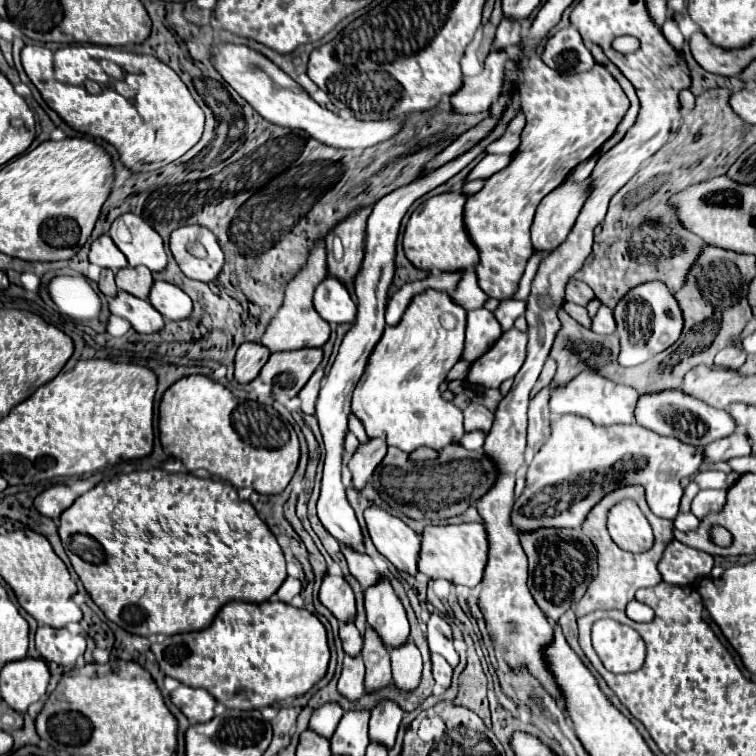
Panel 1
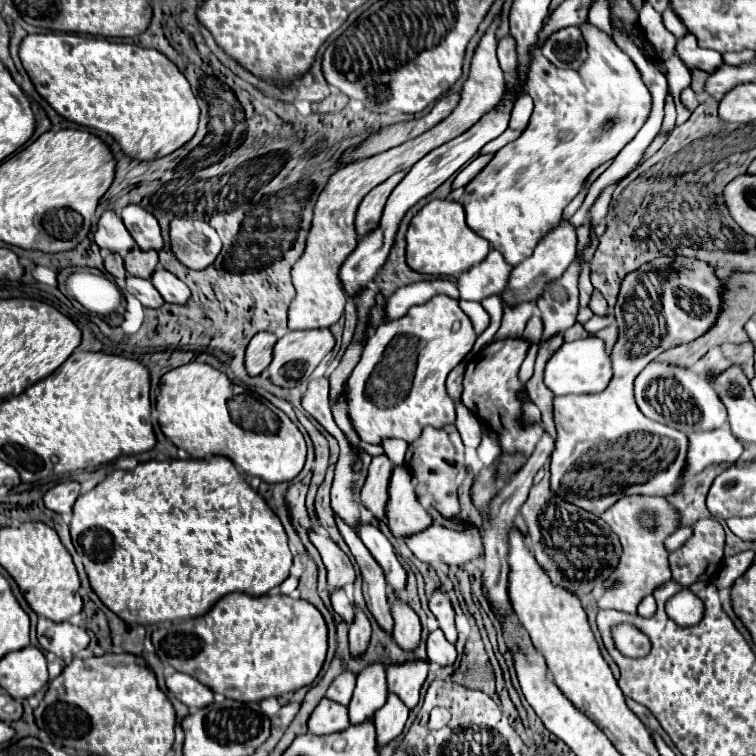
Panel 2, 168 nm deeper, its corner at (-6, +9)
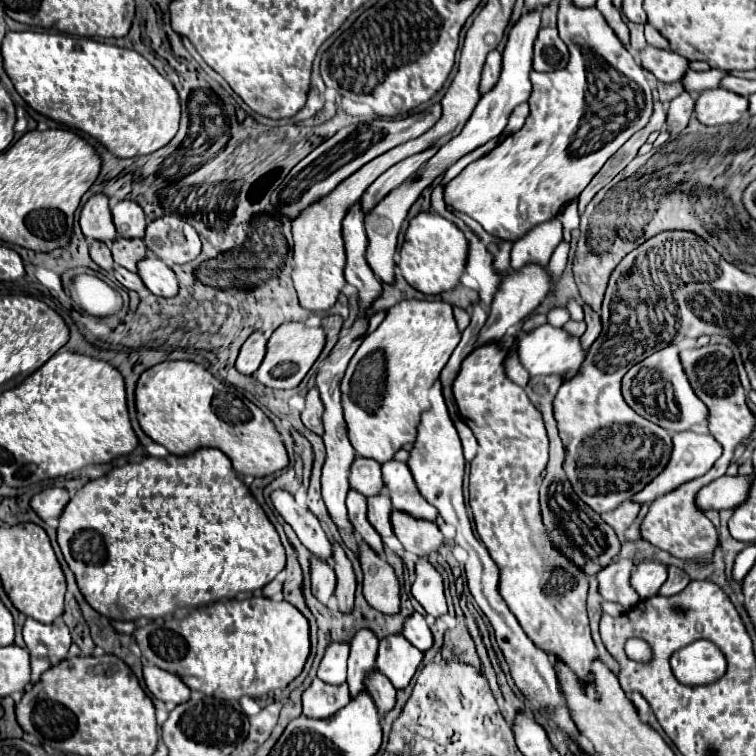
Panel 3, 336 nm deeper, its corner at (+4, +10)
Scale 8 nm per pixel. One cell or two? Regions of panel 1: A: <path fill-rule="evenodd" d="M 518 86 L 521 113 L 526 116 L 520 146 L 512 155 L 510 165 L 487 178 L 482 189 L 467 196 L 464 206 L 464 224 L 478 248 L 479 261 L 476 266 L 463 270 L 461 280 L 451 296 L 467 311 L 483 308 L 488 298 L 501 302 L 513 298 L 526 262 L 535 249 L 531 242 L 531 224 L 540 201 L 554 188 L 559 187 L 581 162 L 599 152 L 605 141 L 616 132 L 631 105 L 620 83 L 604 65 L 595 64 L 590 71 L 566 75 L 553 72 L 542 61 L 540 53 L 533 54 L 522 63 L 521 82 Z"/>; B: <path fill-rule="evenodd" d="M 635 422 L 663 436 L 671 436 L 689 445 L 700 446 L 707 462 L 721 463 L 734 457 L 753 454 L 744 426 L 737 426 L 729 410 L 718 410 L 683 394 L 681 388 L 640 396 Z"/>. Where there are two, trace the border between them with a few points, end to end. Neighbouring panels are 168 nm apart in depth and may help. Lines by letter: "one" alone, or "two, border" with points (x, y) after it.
A: two, border (473, 267), (477, 284), (488, 297)
B: two, border (737, 426), (731, 434), (701, 447)

